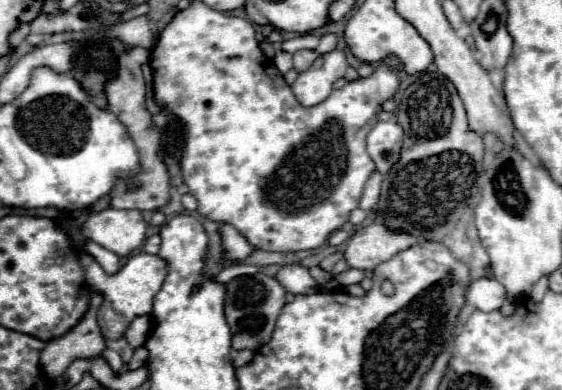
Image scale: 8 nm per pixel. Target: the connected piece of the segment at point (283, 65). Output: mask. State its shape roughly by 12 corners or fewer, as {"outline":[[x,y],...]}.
{"outline":[[277,50],[273,62],[281,74],[291,70],[291,54]]}

